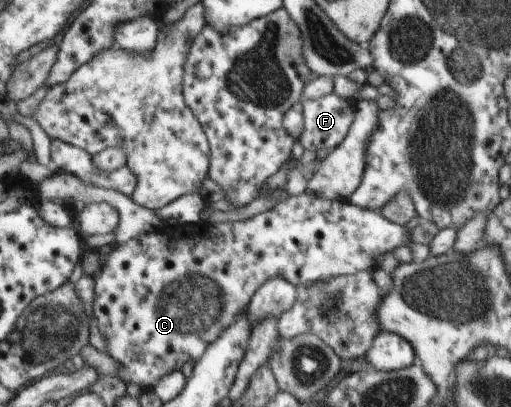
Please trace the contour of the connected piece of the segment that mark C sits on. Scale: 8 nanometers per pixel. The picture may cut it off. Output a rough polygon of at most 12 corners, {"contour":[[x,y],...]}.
{"contour":[[305,192],[104,251],[93,315],[150,391],[272,277],[374,270],[404,225]]}

